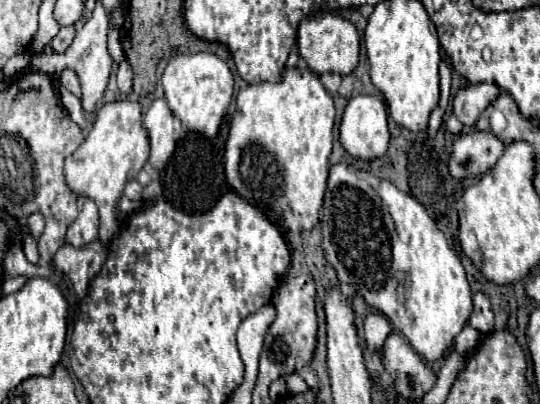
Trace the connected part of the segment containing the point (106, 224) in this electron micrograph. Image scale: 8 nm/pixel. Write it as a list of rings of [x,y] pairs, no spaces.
[[[122,100],[104,104],[96,112],[96,122],[84,144],[66,158],[64,162],[64,178],[68,188],[84,198],[90,198],[96,202],[100,212],[100,242],[108,244],[112,236],[118,232],[118,200],[124,192],[126,182],[134,180],[142,166],[148,160],[150,144],[148,134],[142,126],[142,106],[138,102]]]

